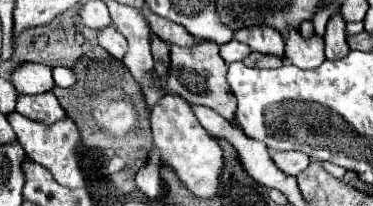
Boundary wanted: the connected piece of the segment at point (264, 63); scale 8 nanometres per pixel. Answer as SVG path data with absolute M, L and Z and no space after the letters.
M251 53L249 57L245 57L243 59L243 63L247 65L247 67L259 67L259 69L277 69L277 67L281 67L285 61L279 61L277 57L267 57L267 55L263 55L263 53Z

